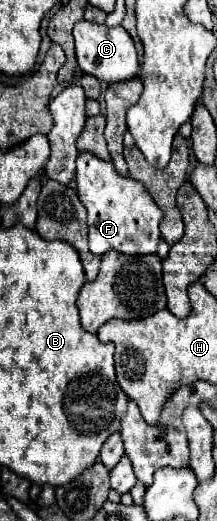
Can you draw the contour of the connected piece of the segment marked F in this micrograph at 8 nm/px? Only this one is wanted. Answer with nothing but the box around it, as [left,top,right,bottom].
[76,152,162,256]

